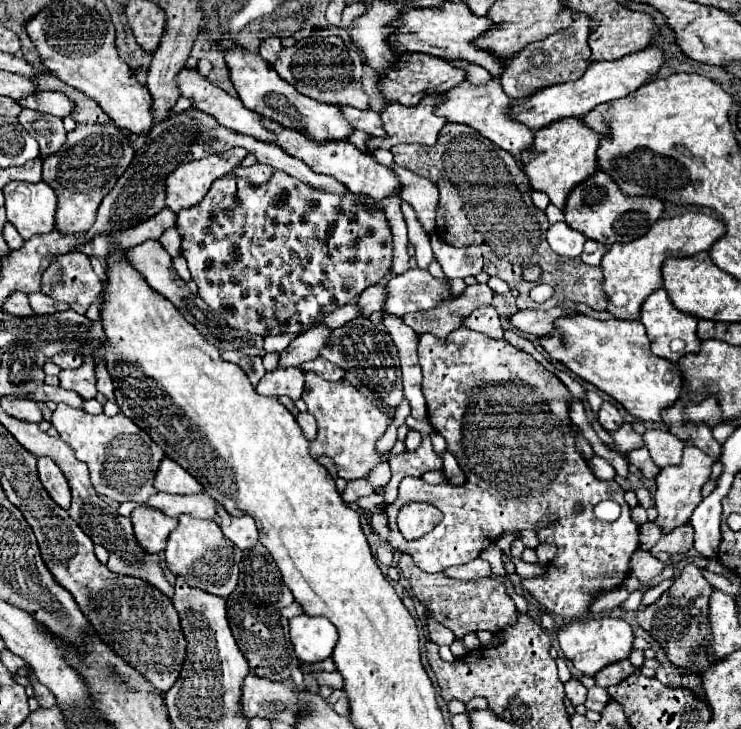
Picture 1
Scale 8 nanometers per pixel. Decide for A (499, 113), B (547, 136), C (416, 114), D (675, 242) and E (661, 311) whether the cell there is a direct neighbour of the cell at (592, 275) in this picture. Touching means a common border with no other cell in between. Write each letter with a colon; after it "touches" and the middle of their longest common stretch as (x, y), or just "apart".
A: touches (485, 138)
B: touches (526, 175)
C: touches (421, 144)
D: touches (603, 287)
E: apart

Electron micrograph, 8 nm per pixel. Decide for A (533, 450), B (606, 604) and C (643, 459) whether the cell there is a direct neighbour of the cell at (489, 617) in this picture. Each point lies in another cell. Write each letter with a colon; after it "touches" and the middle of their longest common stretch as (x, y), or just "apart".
A: touches (419, 566)
B: apart
C: apart

